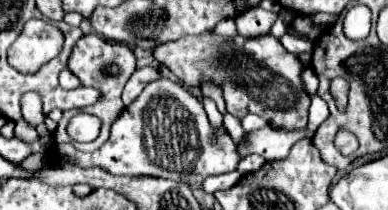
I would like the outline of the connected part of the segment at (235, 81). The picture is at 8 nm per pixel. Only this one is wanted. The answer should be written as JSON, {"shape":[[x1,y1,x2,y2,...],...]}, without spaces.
{"shape":[[212,32,204,36,184,36,154,48,154,58,172,70,186,86,198,86,202,76,210,76,224,88,226,110,238,118,258,114,278,130,306,130,310,96,304,90,302,70,308,66,290,54,272,34,260,38,218,38]]}

